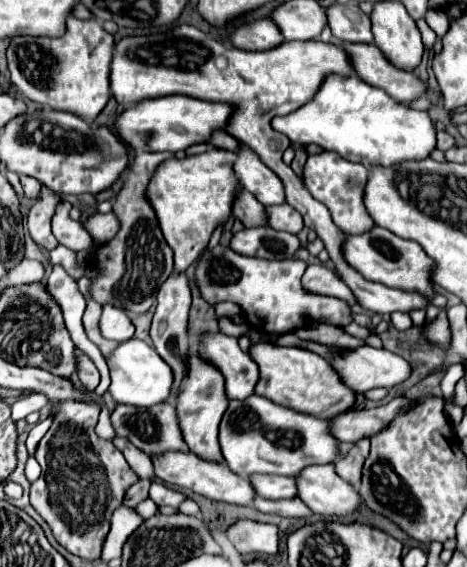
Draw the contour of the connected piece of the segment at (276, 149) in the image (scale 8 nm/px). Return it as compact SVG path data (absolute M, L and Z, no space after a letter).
M176 25L166 33L130 35L114 43L108 79L110 93L120 105L132 105L134 101L142 101L142 97L164 97L176 93L202 101L228 103L232 107L232 115L224 125L224 131L242 141L244 145L250 145L250 149L254 149L258 157L280 177L280 181L284 183L286 203L292 205L304 217L304 225L308 229L314 229L324 241L330 259L336 265L336 271L350 287L358 303L378 315L426 309L430 301L422 293L402 291L386 287L382 283L366 281L360 273L354 273L354 269L350 269L346 261L342 261L342 253L338 253L338 241L342 241L342 231L334 225L334 221L330 221L330 211L320 201L314 201L306 193L302 179L288 165L282 163L282 153L291 143L286 141L285 135L270 128L270 117L290 113L310 101L310 97L318 91L318 85L322 85L328 73L352 75L352 65L346 53L336 45L320 41L284 41L268 51L226 49L224 43L192 25Z

